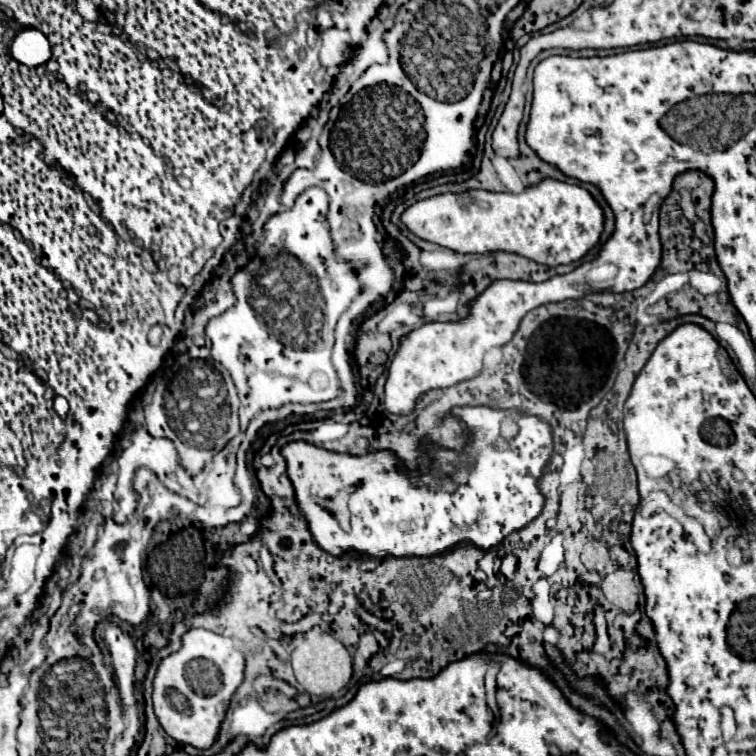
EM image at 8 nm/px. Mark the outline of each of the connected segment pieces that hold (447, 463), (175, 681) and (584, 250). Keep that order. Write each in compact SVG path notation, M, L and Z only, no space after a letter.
M468 406L454 408L452 412L466 422L474 440L462 452L426 446L434 458L430 474L398 470L396 458L388 450L370 452L366 456L350 456L328 452L308 442L292 442L282 448L282 456L288 464L288 478L296 490L296 502L320 548L334 556L342 556L342 552L352 548L378 558L386 554L436 556L452 550L458 540L468 540L474 546L488 550L542 512L542 494L536 482L552 454L550 426L540 418L522 416L516 410Z
M202 628L186 632L182 638L182 648L162 660L154 678L154 694L152 694L154 710L166 734L180 744L190 744L198 750L208 750L218 740L220 726L228 712L232 694L238 690L238 686L244 680L244 670L246 670L246 658L234 646L232 638L214 634L210 630L202 630Z
M544 178L519 194L470 190L466 194L440 194L412 204L402 222L420 238L454 252L516 252L544 266L582 260L604 232L604 212L592 194L578 186Z

